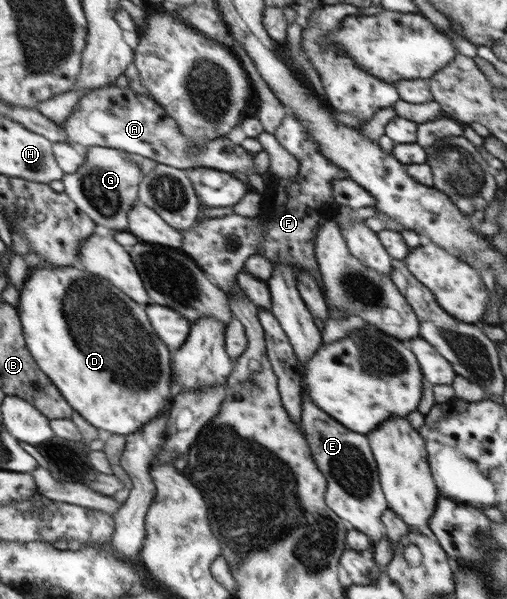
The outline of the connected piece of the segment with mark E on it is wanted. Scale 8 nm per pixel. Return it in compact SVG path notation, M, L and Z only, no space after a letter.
M304 388L304 410L301 429L310 446L312 458L320 472L326 476L326 504L350 524L351 528L367 534L374 541L384 538L385 526L382 513L389 507L379 478L378 462L370 440L364 433L354 432L340 424L330 413L324 412L314 400L306 394Z

